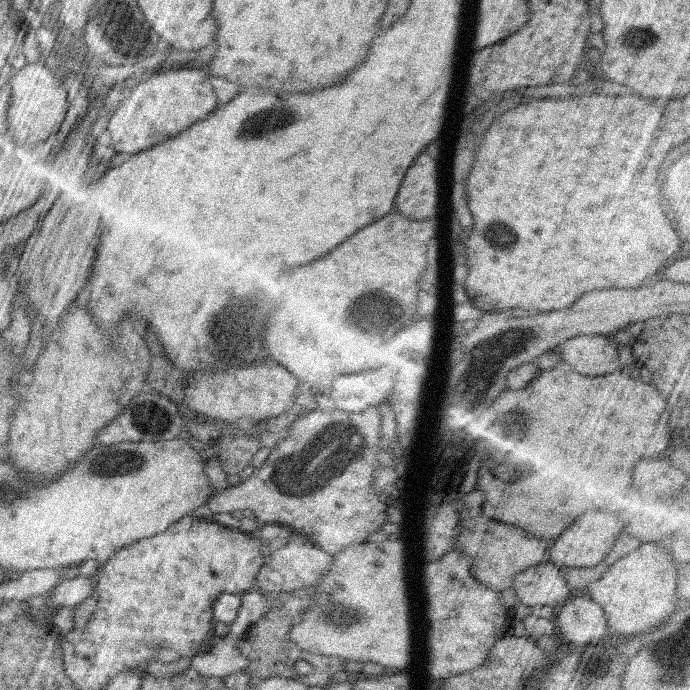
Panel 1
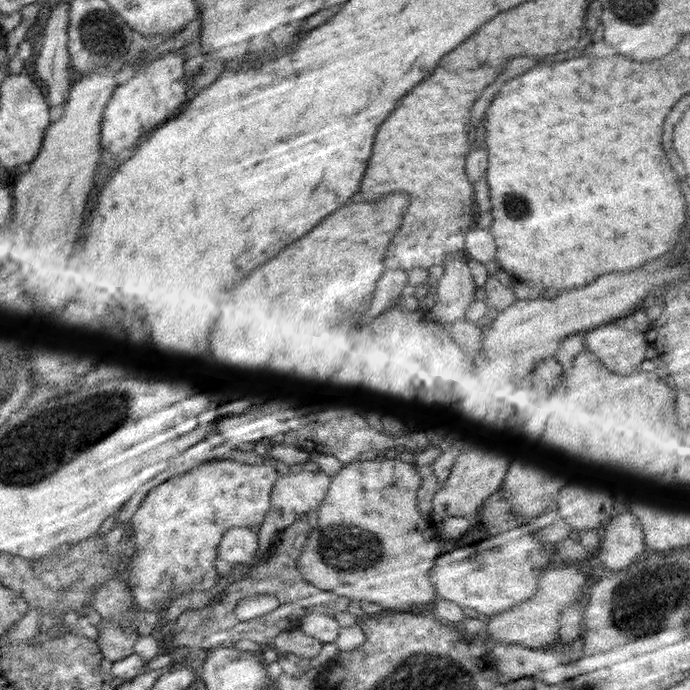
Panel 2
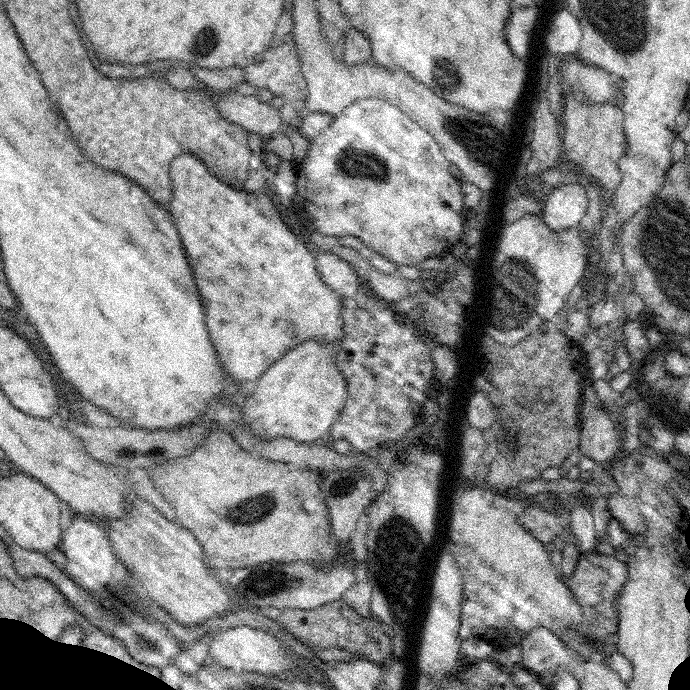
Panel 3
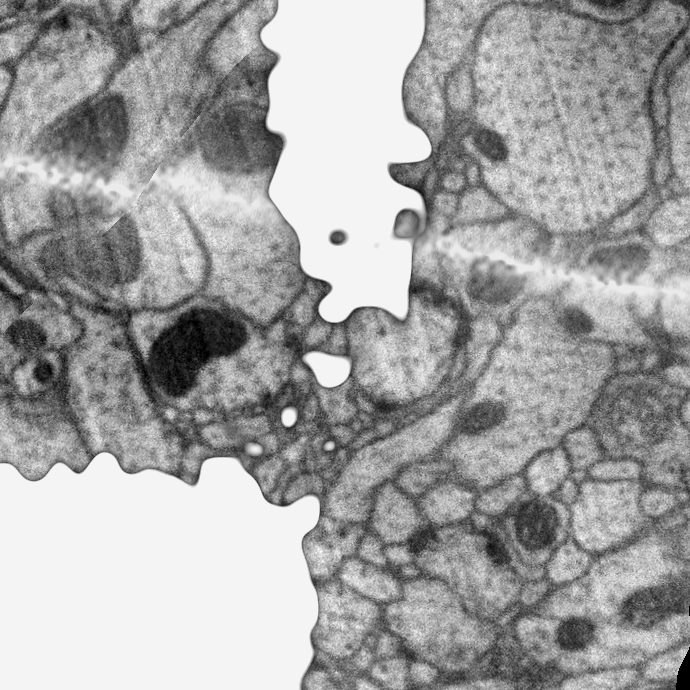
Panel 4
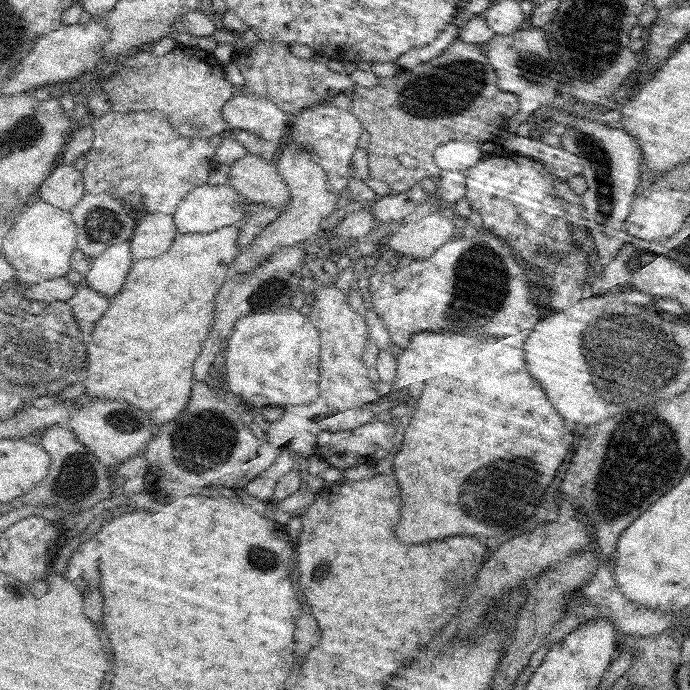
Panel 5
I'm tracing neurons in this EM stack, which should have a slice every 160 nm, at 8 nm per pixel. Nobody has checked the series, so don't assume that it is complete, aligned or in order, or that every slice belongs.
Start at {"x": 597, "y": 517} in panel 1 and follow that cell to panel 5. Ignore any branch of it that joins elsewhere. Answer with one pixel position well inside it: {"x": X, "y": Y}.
{"x": 108, "y": 271}

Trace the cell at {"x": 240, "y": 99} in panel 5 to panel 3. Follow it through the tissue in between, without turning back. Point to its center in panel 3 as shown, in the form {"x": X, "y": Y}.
{"x": 564, "y": 207}

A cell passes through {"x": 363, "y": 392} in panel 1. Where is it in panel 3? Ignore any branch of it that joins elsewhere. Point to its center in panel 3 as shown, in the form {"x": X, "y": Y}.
{"x": 336, "y": 271}

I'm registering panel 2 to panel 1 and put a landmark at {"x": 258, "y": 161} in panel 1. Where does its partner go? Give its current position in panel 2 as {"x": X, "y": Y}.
{"x": 230, "y": 162}

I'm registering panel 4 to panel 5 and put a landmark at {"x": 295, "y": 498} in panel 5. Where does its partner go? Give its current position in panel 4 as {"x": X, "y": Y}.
{"x": 430, "y": 191}

